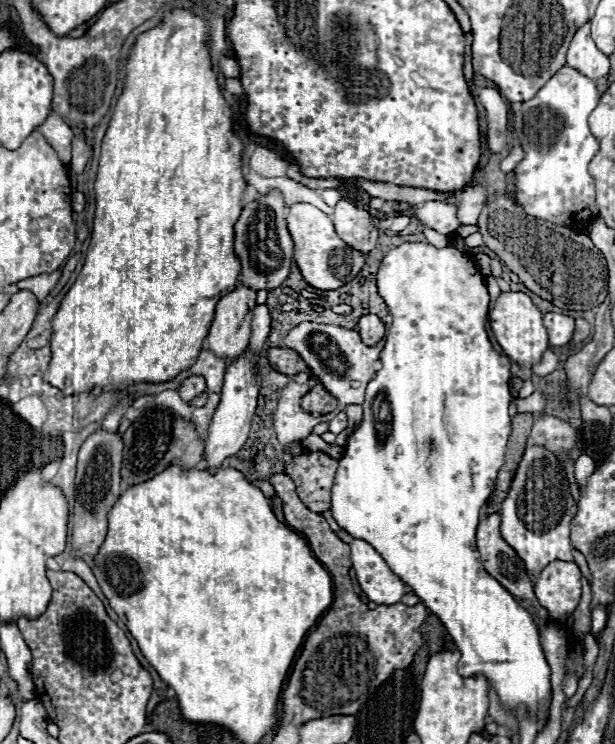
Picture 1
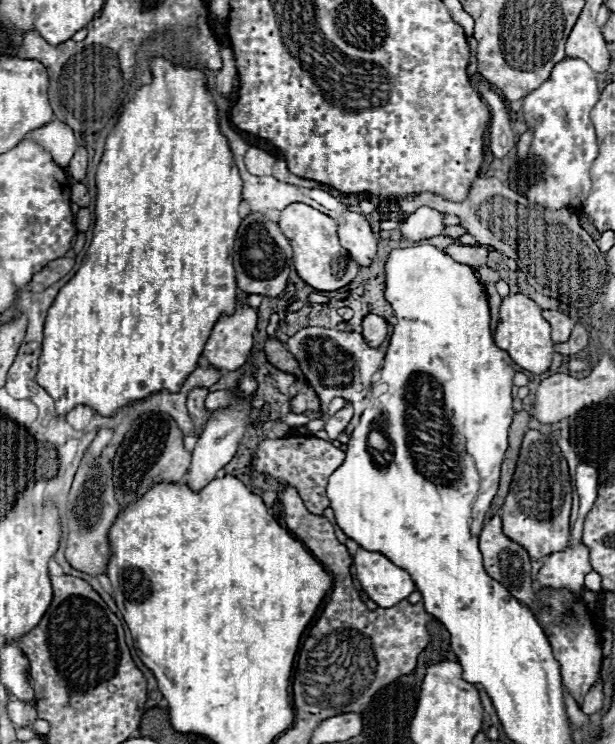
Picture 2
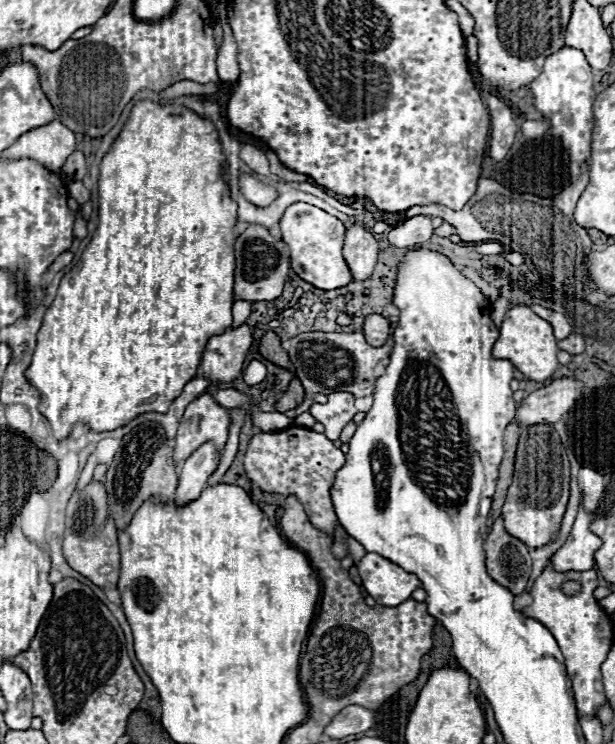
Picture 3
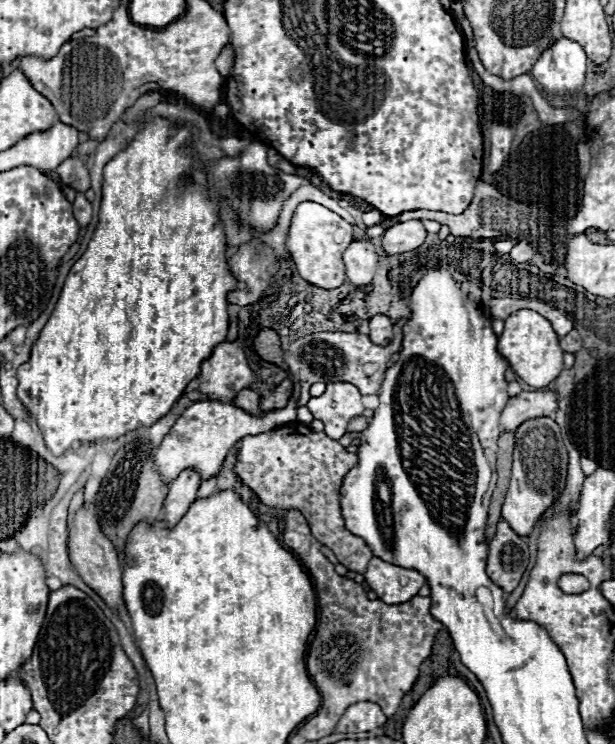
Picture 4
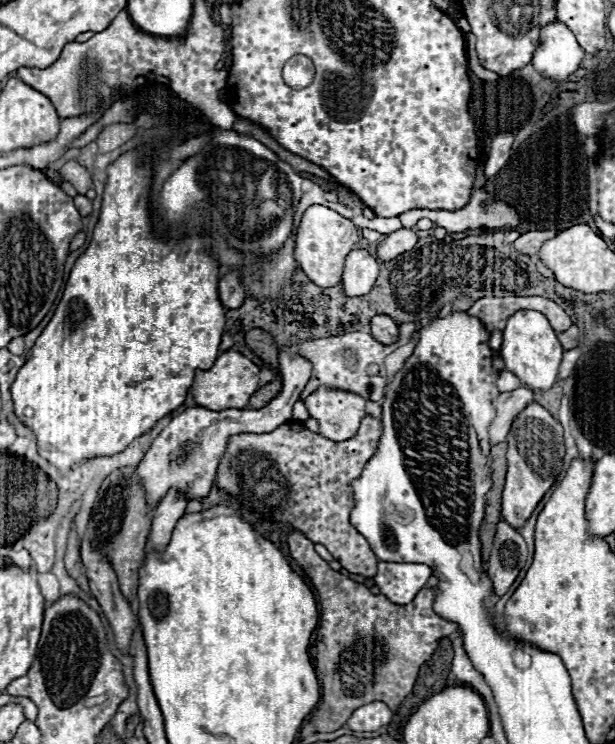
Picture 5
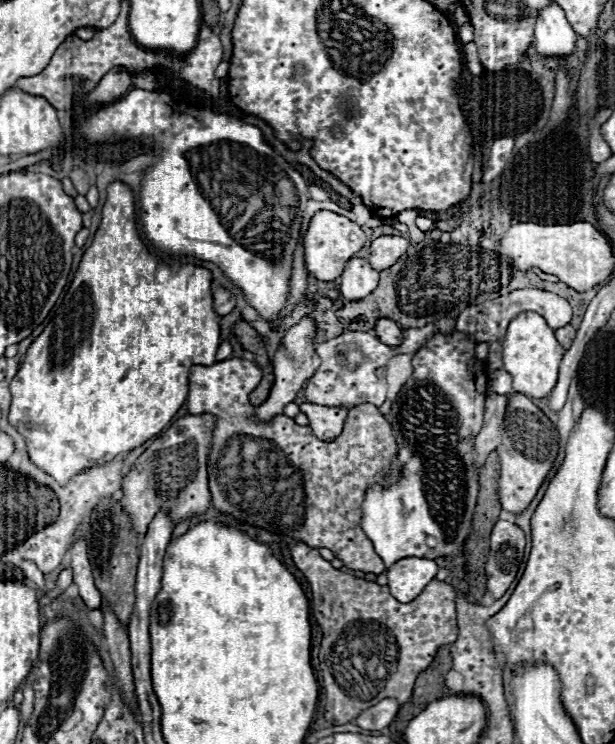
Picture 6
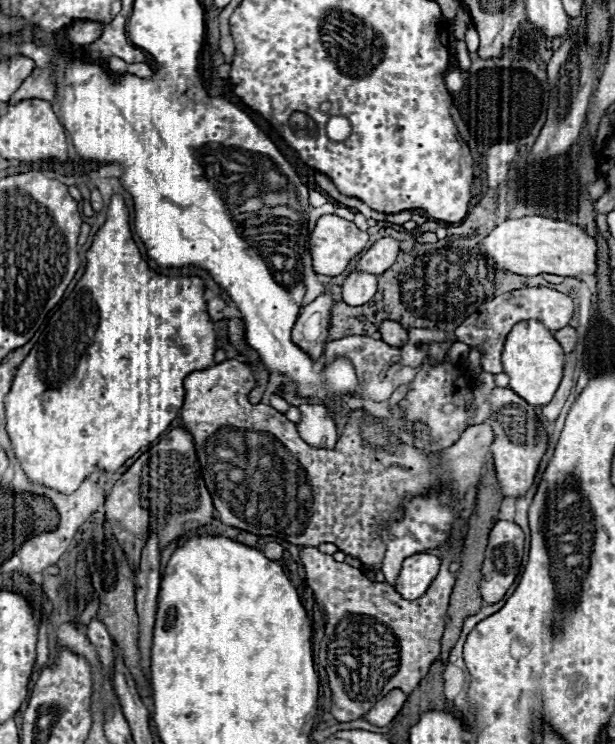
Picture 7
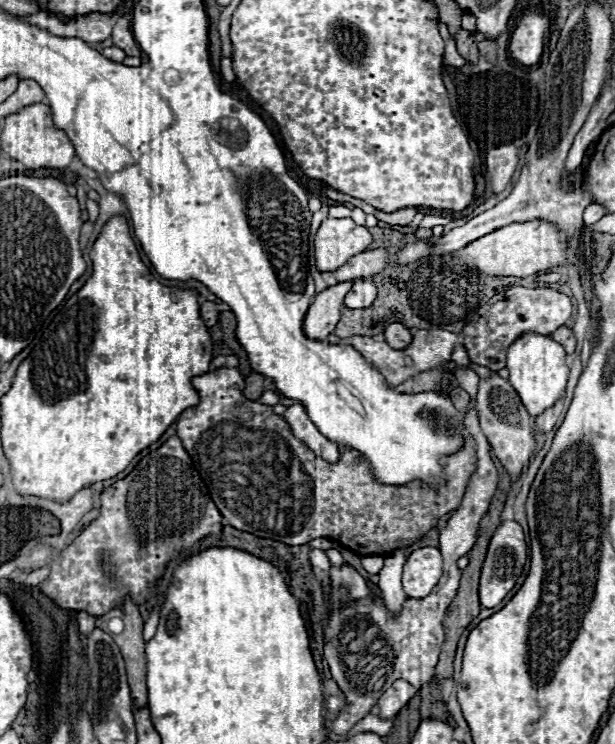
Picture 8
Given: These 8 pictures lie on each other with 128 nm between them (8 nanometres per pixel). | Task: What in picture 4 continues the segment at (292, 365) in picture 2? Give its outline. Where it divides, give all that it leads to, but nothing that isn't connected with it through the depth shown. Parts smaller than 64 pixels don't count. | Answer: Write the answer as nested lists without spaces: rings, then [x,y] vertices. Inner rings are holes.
[[[264,328],[264,330],[258,332],[258,336],[254,338],[254,350],[266,362],[274,362],[274,364],[280,364],[280,366],[282,366],[282,362],[286,362],[284,352],[280,348],[280,338],[270,328]]]

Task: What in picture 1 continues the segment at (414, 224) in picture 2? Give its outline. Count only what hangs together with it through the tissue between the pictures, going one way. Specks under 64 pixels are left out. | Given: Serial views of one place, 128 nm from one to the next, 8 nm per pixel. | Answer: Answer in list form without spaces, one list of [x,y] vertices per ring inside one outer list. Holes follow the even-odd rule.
[[[434,200],[434,202],[426,202],[418,210],[416,218],[422,222],[422,226],[434,228],[436,232],[450,236],[460,228],[460,220],[456,214],[458,214],[458,206]]]

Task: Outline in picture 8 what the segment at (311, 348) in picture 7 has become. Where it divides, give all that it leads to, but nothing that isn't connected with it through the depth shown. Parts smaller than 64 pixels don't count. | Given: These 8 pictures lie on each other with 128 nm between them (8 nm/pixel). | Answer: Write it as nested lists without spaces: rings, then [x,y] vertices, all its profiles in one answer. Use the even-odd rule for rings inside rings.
[[[340,282],[334,286],[328,286],[324,292],[316,294],[316,298],[312,300],[306,316],[304,316],[304,324],[302,330],[306,334],[306,338],[310,340],[326,340],[338,320],[340,320],[340,308],[344,304],[344,296],[348,292],[348,288],[352,288],[354,282]]]

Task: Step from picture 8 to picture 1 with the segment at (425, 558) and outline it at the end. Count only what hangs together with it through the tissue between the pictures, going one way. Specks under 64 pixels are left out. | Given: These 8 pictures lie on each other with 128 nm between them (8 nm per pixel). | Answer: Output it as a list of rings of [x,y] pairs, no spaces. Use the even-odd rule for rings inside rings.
[[[360,538],[350,542],[350,552],[362,592],[376,604],[390,606],[400,602],[400,598],[406,594],[406,584],[396,574],[392,574],[382,556]]]

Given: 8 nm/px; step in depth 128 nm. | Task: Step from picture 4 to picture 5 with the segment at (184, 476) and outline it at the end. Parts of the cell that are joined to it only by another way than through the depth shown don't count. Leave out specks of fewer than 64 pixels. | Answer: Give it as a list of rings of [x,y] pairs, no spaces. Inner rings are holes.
[[[170,488],[168,494],[160,500],[154,520],[152,520],[152,530],[150,530],[150,546],[158,552],[162,552],[172,536],[172,530],[176,526],[176,522],[184,516],[186,512],[186,504],[188,498],[184,492],[178,492],[178,488]]]

